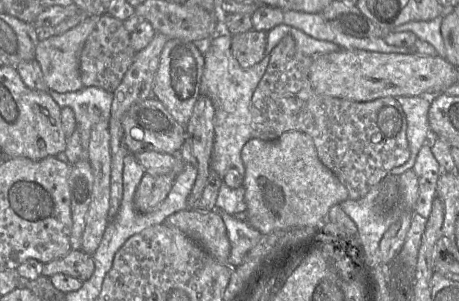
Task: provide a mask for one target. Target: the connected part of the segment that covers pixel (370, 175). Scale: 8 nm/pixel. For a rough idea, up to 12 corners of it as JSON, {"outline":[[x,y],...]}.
{"outline":[[291,35],[250,102],[251,137],[308,134],[361,199],[408,161],[391,96],[316,93]]}

